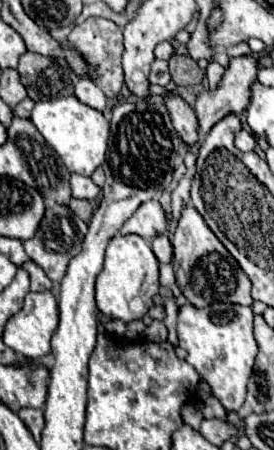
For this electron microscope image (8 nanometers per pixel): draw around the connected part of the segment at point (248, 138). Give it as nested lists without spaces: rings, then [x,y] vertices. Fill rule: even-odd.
[[[241,129],[241,131],[237,133],[237,137],[235,137],[235,145],[237,145],[241,151],[253,151],[255,145],[257,145],[257,141],[255,141],[255,137],[253,137],[249,131]]]

